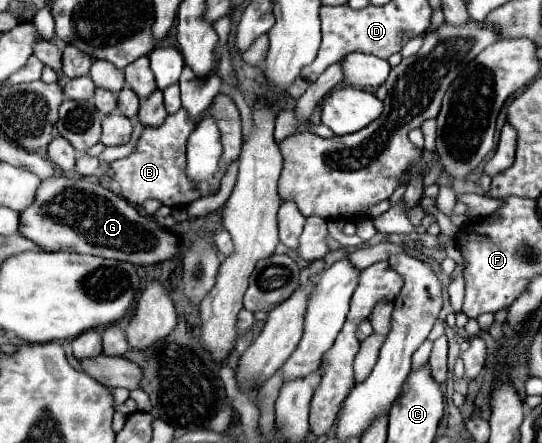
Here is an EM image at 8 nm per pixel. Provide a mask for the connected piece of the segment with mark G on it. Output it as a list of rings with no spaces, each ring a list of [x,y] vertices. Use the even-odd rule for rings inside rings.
[[[51,177],[41,181],[35,203],[19,213],[19,235],[37,243],[45,253],[75,251],[133,265],[155,265],[171,259],[177,251],[177,237],[171,231],[161,229],[135,205],[89,179]]]

